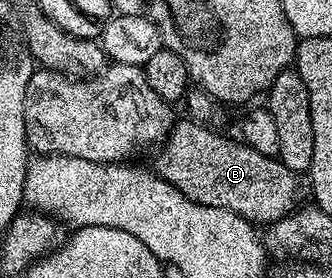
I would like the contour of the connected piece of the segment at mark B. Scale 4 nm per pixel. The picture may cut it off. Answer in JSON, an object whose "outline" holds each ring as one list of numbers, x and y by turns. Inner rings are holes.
{"outline":[[179,119,171,126,159,151,154,172,173,183,181,195,205,207,228,209,252,223,280,221,300,208,303,189,305,193,300,174,289,171,276,158,253,151,242,140,230,141,195,121]]}

